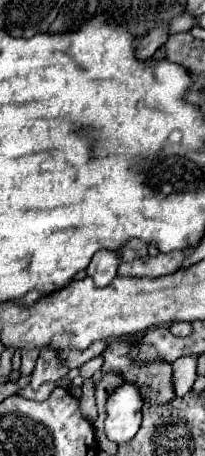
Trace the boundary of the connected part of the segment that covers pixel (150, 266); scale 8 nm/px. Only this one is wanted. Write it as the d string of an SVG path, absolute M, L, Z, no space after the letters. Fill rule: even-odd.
M170 251L170 253L158 253L156 257L146 259L134 259L132 263L120 263L118 275L120 277L164 277L180 269L184 261L182 251Z

